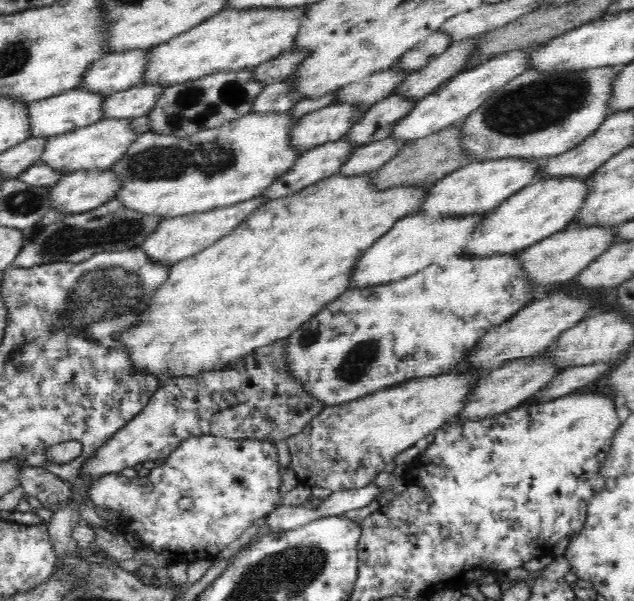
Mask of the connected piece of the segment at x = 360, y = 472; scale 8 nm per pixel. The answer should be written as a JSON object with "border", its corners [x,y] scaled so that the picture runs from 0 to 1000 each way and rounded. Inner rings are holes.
{"border":[[[724,607],[718,614],[721,619],[711,624],[674,627],[674,634],[645,634],[642,641],[617,642],[584,659],[552,667],[550,672],[509,679],[497,694],[484,700],[473,720],[451,732],[459,757],[457,774],[472,804],[491,812],[514,810],[525,819],[582,807],[591,792],[604,784],[607,774],[617,770],[632,750],[653,742],[667,727],[686,720],[730,674],[738,644],[756,626],[730,627],[726,626]]]}

